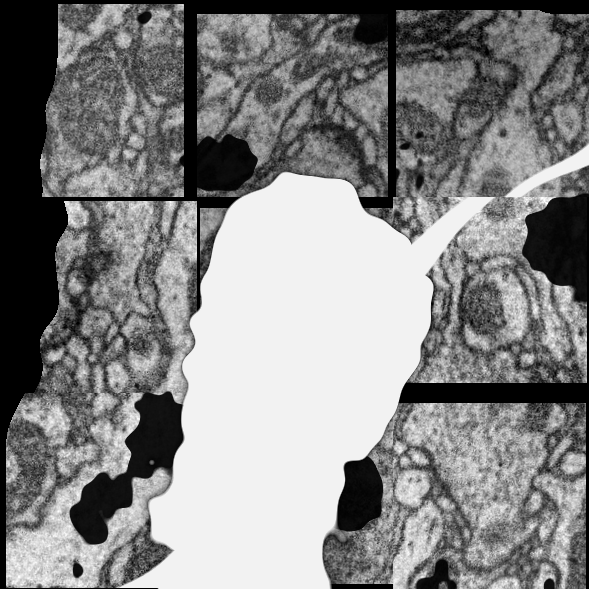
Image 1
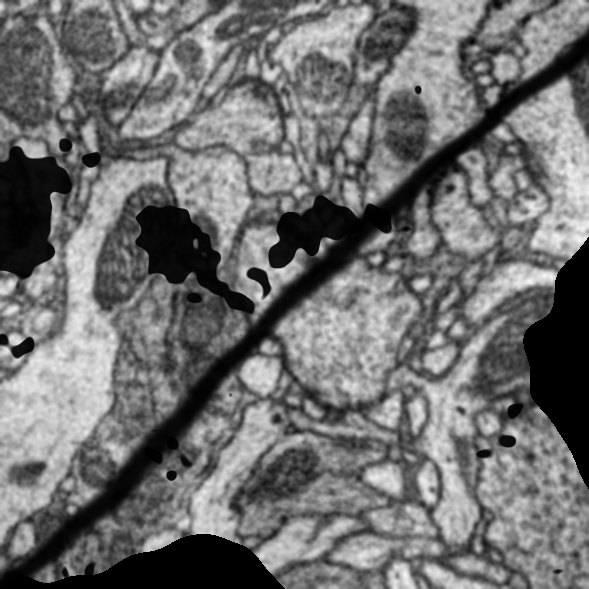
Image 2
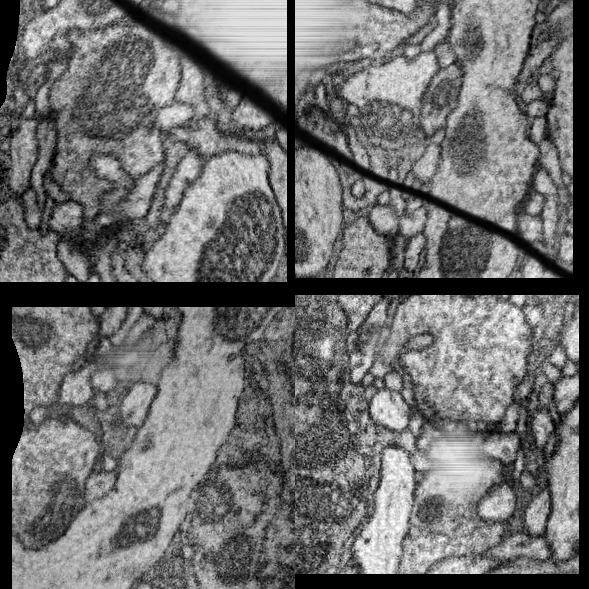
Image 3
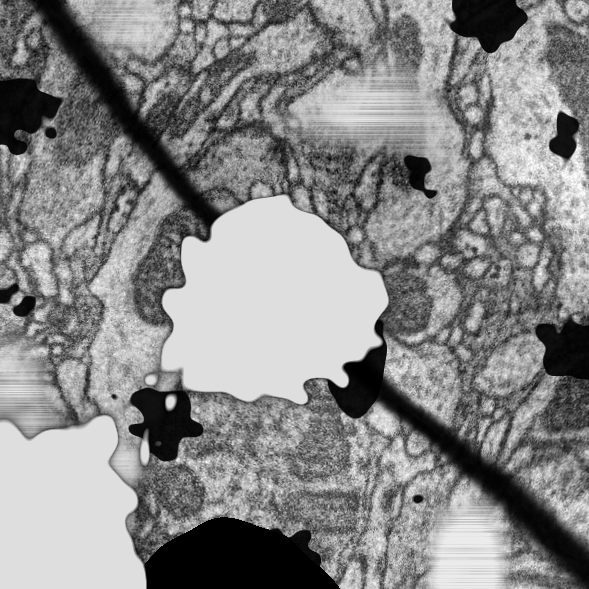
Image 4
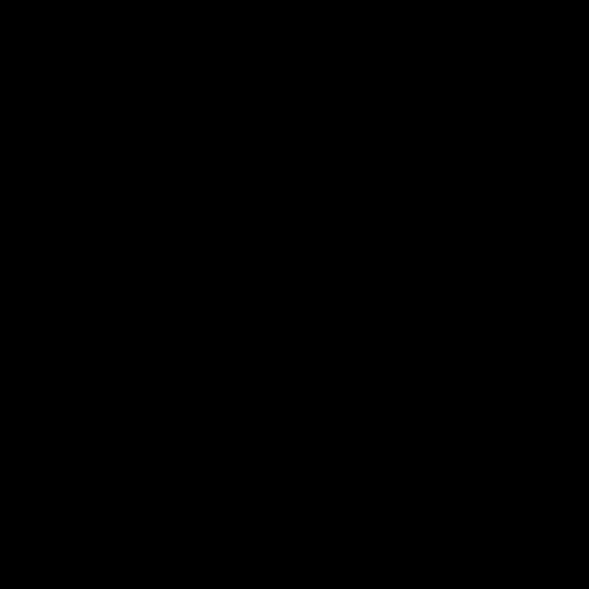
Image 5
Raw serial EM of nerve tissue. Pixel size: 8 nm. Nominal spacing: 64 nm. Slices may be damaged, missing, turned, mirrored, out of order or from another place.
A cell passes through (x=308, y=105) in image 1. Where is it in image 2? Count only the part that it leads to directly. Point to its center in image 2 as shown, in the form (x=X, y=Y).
(x=222, y=77)

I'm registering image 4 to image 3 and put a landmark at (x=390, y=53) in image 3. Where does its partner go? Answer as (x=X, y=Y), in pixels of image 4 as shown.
(x=333, y=65)

